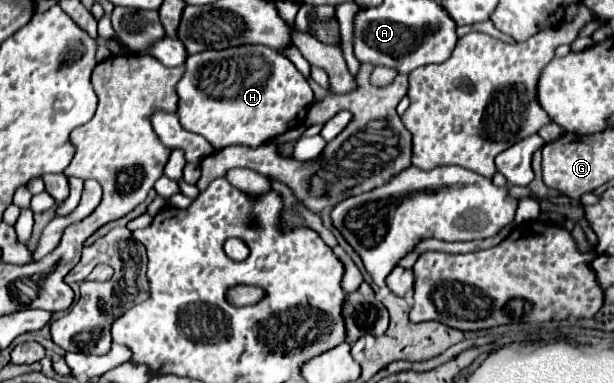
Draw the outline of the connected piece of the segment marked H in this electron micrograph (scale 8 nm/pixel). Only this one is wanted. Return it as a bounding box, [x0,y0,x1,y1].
[178,46,314,150]

